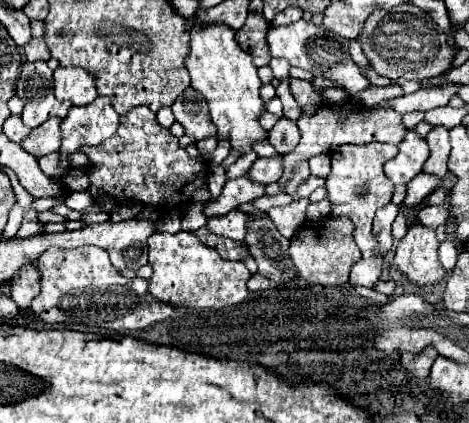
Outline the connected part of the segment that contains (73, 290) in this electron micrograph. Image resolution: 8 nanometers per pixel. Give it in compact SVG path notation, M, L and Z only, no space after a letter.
M53 246L41 254L37 270L41 274L41 294L33 300L31 310L45 324L55 328L95 334L115 330L133 336L133 332L141 332L141 328L161 322L175 312L171 304L161 304L149 294L147 280L123 278L111 266L109 254L97 246L81 246L73 250Z

